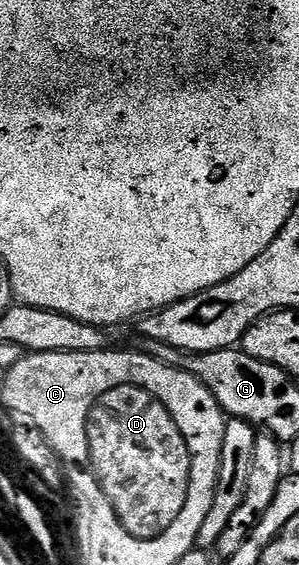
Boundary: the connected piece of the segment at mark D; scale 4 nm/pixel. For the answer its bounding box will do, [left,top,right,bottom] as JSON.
[87,385,190,541]

